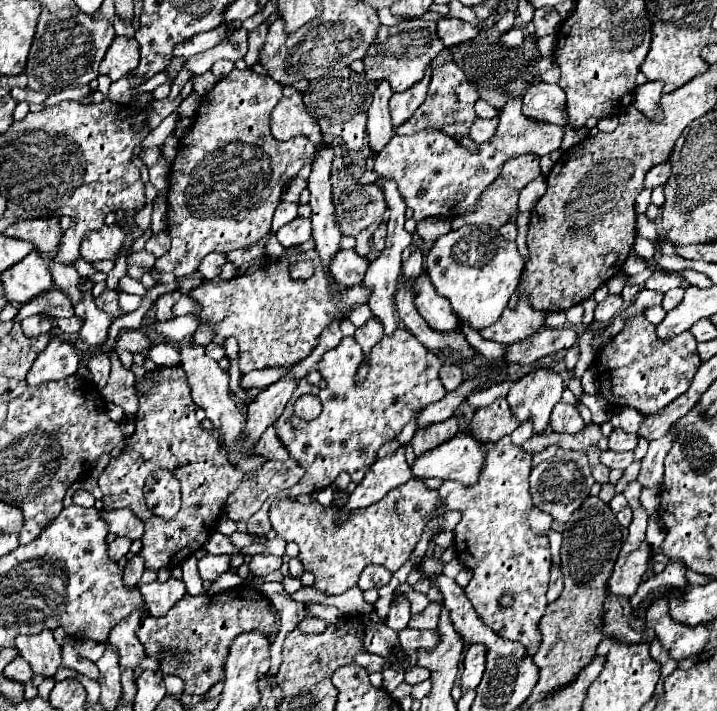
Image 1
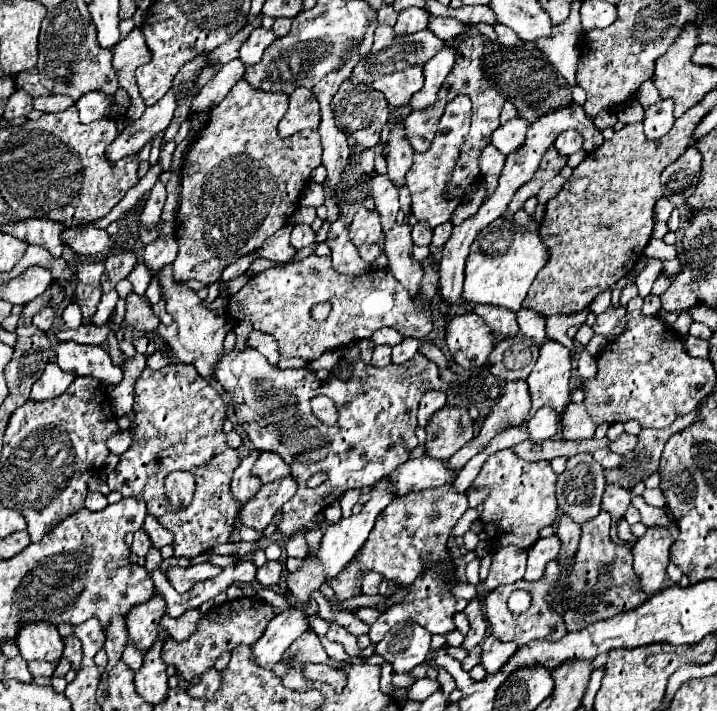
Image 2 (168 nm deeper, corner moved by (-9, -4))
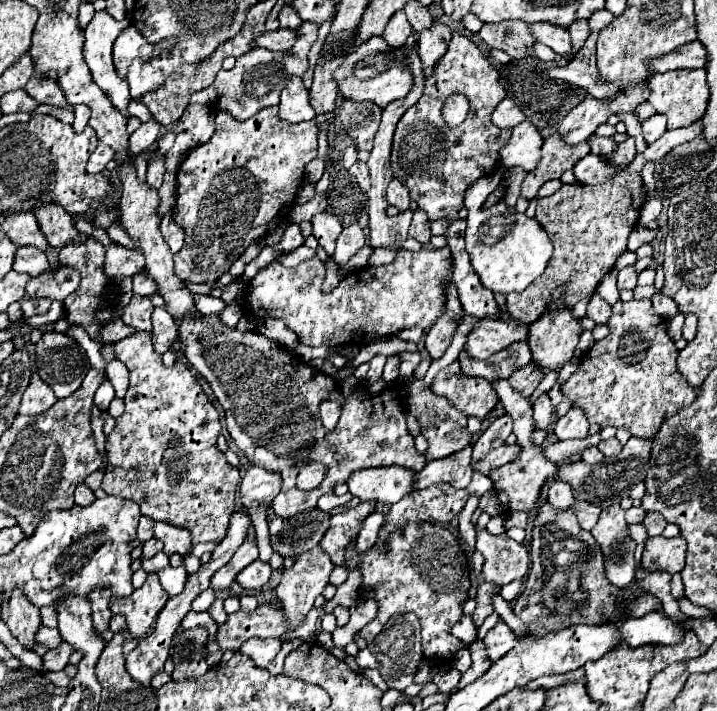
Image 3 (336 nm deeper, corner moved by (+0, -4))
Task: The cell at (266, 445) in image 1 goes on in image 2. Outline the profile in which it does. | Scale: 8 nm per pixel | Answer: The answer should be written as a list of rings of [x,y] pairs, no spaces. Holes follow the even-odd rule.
[[[261,452],[259,460],[255,462],[255,476],[261,478],[261,482],[273,482],[275,478],[283,478],[291,472],[291,466],[283,462],[283,458],[275,452]]]

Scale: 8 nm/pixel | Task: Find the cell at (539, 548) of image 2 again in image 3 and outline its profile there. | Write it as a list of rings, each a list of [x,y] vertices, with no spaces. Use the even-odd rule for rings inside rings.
[[[514,580],[510,584],[504,585],[501,588],[500,594],[502,592],[502,597],[507,601],[515,600],[523,591],[524,585],[522,585],[522,580]]]

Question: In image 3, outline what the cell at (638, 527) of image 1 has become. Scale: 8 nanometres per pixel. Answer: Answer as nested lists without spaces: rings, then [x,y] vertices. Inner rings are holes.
[[[656,536],[646,540],[646,550],[642,554],[642,566],[646,570],[666,570],[676,574],[686,564],[686,540],[682,536],[664,538]]]

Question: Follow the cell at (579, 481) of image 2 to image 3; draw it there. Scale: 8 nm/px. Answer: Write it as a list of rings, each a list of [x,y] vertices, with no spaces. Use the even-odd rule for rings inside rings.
[[[578,500],[578,502],[572,506],[572,510],[574,510],[574,514],[578,516],[578,522],[580,522],[580,526],[582,526],[584,530],[592,530],[594,524],[598,522],[598,518],[600,518],[600,512],[602,512],[602,508],[592,506],[592,504],[588,504],[588,502],[582,502],[582,500]]]

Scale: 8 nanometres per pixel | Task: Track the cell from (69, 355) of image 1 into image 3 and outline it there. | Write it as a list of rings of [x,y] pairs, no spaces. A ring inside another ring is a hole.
[[[32,374],[30,384],[26,388],[26,392],[22,394],[22,404],[20,404],[20,414],[28,414],[28,416],[38,416],[42,412],[46,412],[48,408],[52,408],[56,404],[56,396],[50,390],[50,386],[46,386],[46,382],[42,382],[36,374]]]

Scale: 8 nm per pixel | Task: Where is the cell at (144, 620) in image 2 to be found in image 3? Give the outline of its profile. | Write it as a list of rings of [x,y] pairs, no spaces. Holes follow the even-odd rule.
[[[148,574],[142,588],[134,590],[126,600],[116,602],[112,606],[112,614],[124,614],[128,632],[136,636],[144,636],[150,626],[156,622],[156,616],[164,608],[168,600],[168,592],[162,588],[156,574]]]

